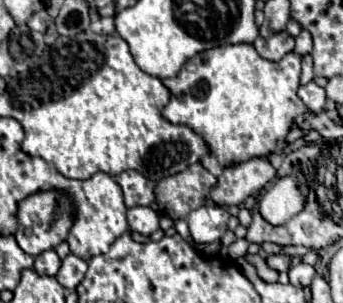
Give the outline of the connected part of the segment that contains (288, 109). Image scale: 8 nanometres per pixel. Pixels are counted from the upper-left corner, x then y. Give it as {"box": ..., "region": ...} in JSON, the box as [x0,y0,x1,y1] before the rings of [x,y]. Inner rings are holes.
{"box":[163,43,305,165],"region":[[[251,43],[213,47],[197,53],[173,79],[163,79],[165,87],[171,91],[171,101],[163,109],[163,117],[171,123],[189,125],[199,133],[211,147],[213,155],[221,165],[233,165],[247,161],[251,157],[267,157],[269,153],[279,153],[285,149],[285,135],[297,115],[305,113],[303,101],[297,97],[301,75],[301,57],[297,53],[287,53],[279,63],[259,57]]]}

